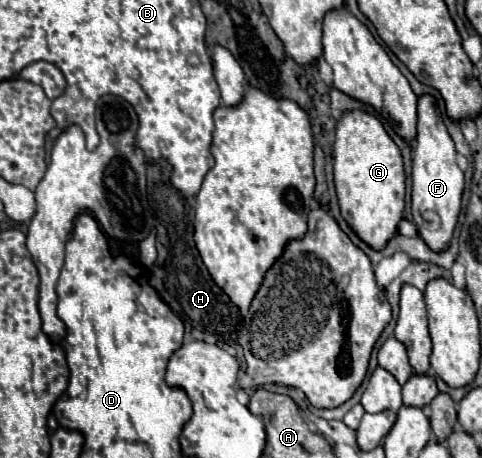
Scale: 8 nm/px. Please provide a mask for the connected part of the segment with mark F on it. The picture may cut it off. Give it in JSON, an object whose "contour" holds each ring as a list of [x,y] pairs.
{"contour":[[[431,96],[419,98],[419,124],[417,138],[413,150],[413,190],[411,190],[411,210],[413,220],[417,224],[419,236],[433,248],[433,252],[441,252],[441,248],[449,248],[449,240],[453,238],[457,218],[461,212],[461,196],[463,196],[463,172],[455,162],[455,146],[447,128],[441,120],[441,114],[435,110],[435,102]]]}

